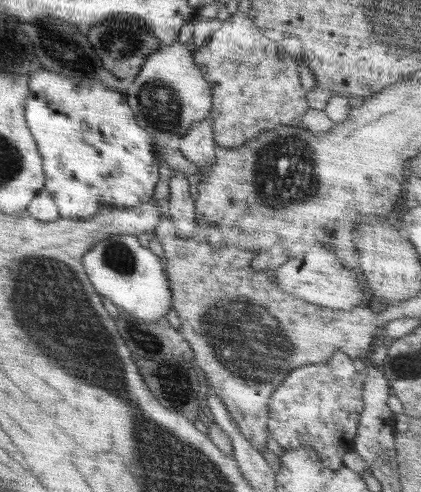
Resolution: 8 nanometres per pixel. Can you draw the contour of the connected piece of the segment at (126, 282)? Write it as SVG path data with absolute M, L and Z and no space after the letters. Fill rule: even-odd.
M121 233L101 240L83 255L82 264L95 291L104 298L112 300L115 306L132 314L136 319L156 322L160 318L165 318L168 310L174 305L170 280L166 279L160 259L148 247L142 247L136 235Z

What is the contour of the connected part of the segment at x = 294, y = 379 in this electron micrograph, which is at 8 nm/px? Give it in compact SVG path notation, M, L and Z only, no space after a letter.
M336 351L327 363L292 369L270 396L268 434L284 449L312 447L324 466L340 469L345 466L342 461L344 453L356 450L355 436L363 410L364 383L357 362L342 351Z

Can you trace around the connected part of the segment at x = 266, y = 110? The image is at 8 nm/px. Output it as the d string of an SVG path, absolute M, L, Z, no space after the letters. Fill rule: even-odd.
M239 10L234 12L228 20L223 21L222 26L204 46L197 47L192 52L192 56L212 90L210 116L213 116L213 139L217 146L240 147L266 130L271 131L278 126L299 123L300 118L309 110L307 92L300 86L298 78L298 64L290 58L278 57L277 43L262 34L248 12Z

